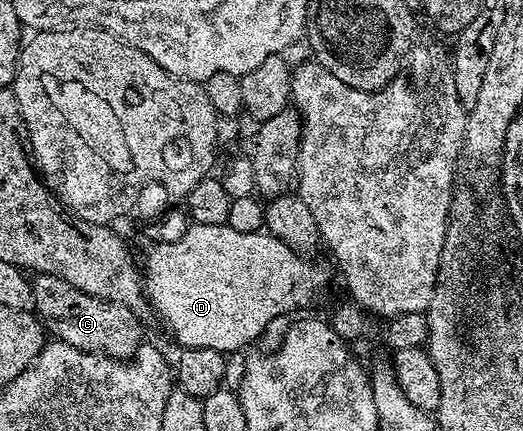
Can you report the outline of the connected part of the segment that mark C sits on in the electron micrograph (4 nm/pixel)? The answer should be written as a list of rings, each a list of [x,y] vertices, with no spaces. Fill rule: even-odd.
[[[36,275],[31,280],[32,307],[35,314],[40,316],[44,330],[53,340],[74,345],[74,349],[83,351],[97,351],[100,355],[109,355],[115,359],[131,359],[136,350],[145,342],[144,327],[140,324],[141,316],[137,312],[123,307],[117,303],[111,303],[105,299],[79,291],[66,281],[62,281],[53,275]]]

